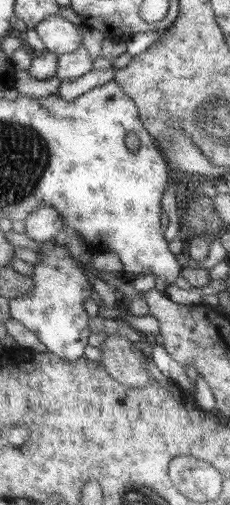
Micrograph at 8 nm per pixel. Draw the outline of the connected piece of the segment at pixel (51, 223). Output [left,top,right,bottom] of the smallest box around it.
[25,207,63,243]

